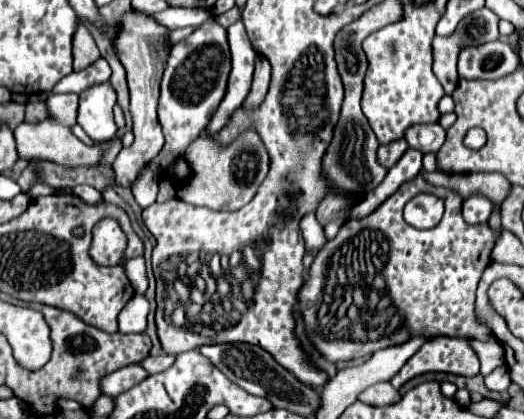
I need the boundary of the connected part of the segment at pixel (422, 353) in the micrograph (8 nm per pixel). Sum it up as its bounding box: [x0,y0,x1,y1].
[390,337,479,390]

